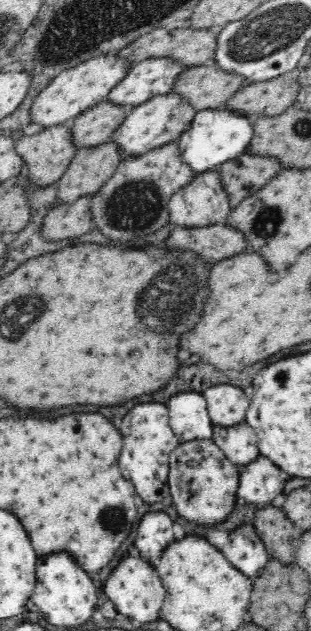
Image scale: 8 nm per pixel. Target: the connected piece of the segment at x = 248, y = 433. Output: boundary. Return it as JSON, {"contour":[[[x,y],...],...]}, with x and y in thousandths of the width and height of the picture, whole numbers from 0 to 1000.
{"contour":[[[794,669],[756,672],[756,678],[688,674],[678,696],[723,723],[765,739],[801,735],[833,723],[826,688]]]}

